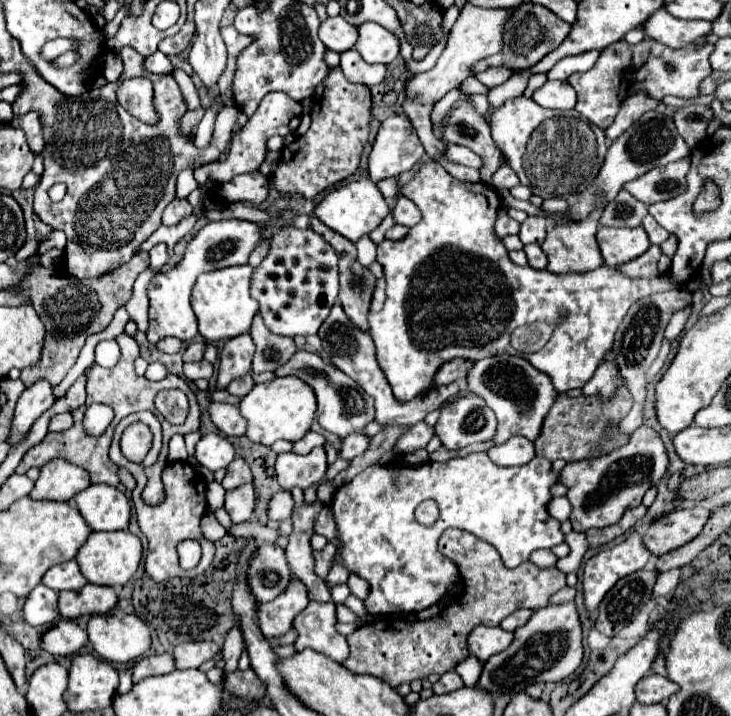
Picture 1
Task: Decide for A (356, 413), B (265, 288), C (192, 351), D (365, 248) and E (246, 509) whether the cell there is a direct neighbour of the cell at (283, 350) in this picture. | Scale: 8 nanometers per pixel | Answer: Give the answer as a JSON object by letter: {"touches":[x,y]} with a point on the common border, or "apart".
{"A":{"touches":[285,362]},"B":{"touches":[272,330]},"C":"apart","D":"apart","E":"apart"}

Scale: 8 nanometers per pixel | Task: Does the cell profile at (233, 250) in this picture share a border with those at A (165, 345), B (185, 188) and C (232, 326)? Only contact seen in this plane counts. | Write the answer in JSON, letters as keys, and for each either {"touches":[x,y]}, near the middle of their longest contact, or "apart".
{"A":{"touches":[173,337]},"B":"apart","C":{"touches":[194,285]}}

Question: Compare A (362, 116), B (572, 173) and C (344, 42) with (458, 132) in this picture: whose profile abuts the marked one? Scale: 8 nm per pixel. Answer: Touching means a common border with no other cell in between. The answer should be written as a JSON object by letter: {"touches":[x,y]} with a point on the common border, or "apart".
{"A":"apart","B":{"touches":[495,142]},"C":"apart"}

